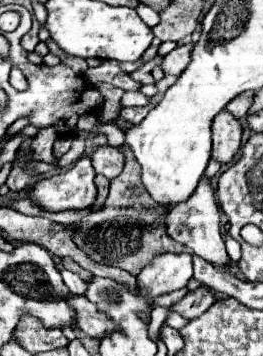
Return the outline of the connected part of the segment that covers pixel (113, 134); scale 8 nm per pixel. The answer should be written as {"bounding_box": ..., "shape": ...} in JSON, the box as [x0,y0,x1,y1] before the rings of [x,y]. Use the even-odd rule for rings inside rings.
{"bounding_box":[102,124,126,148],"shape":[[[107,124],[102,125],[102,126],[104,128],[103,131],[105,132],[106,136],[107,136],[108,146],[112,147],[112,148],[117,148],[121,145],[125,145],[126,141],[125,141],[125,135],[123,134],[123,132],[120,131],[115,126],[113,126],[114,128],[109,127],[109,126],[107,128],[106,125]]]}

